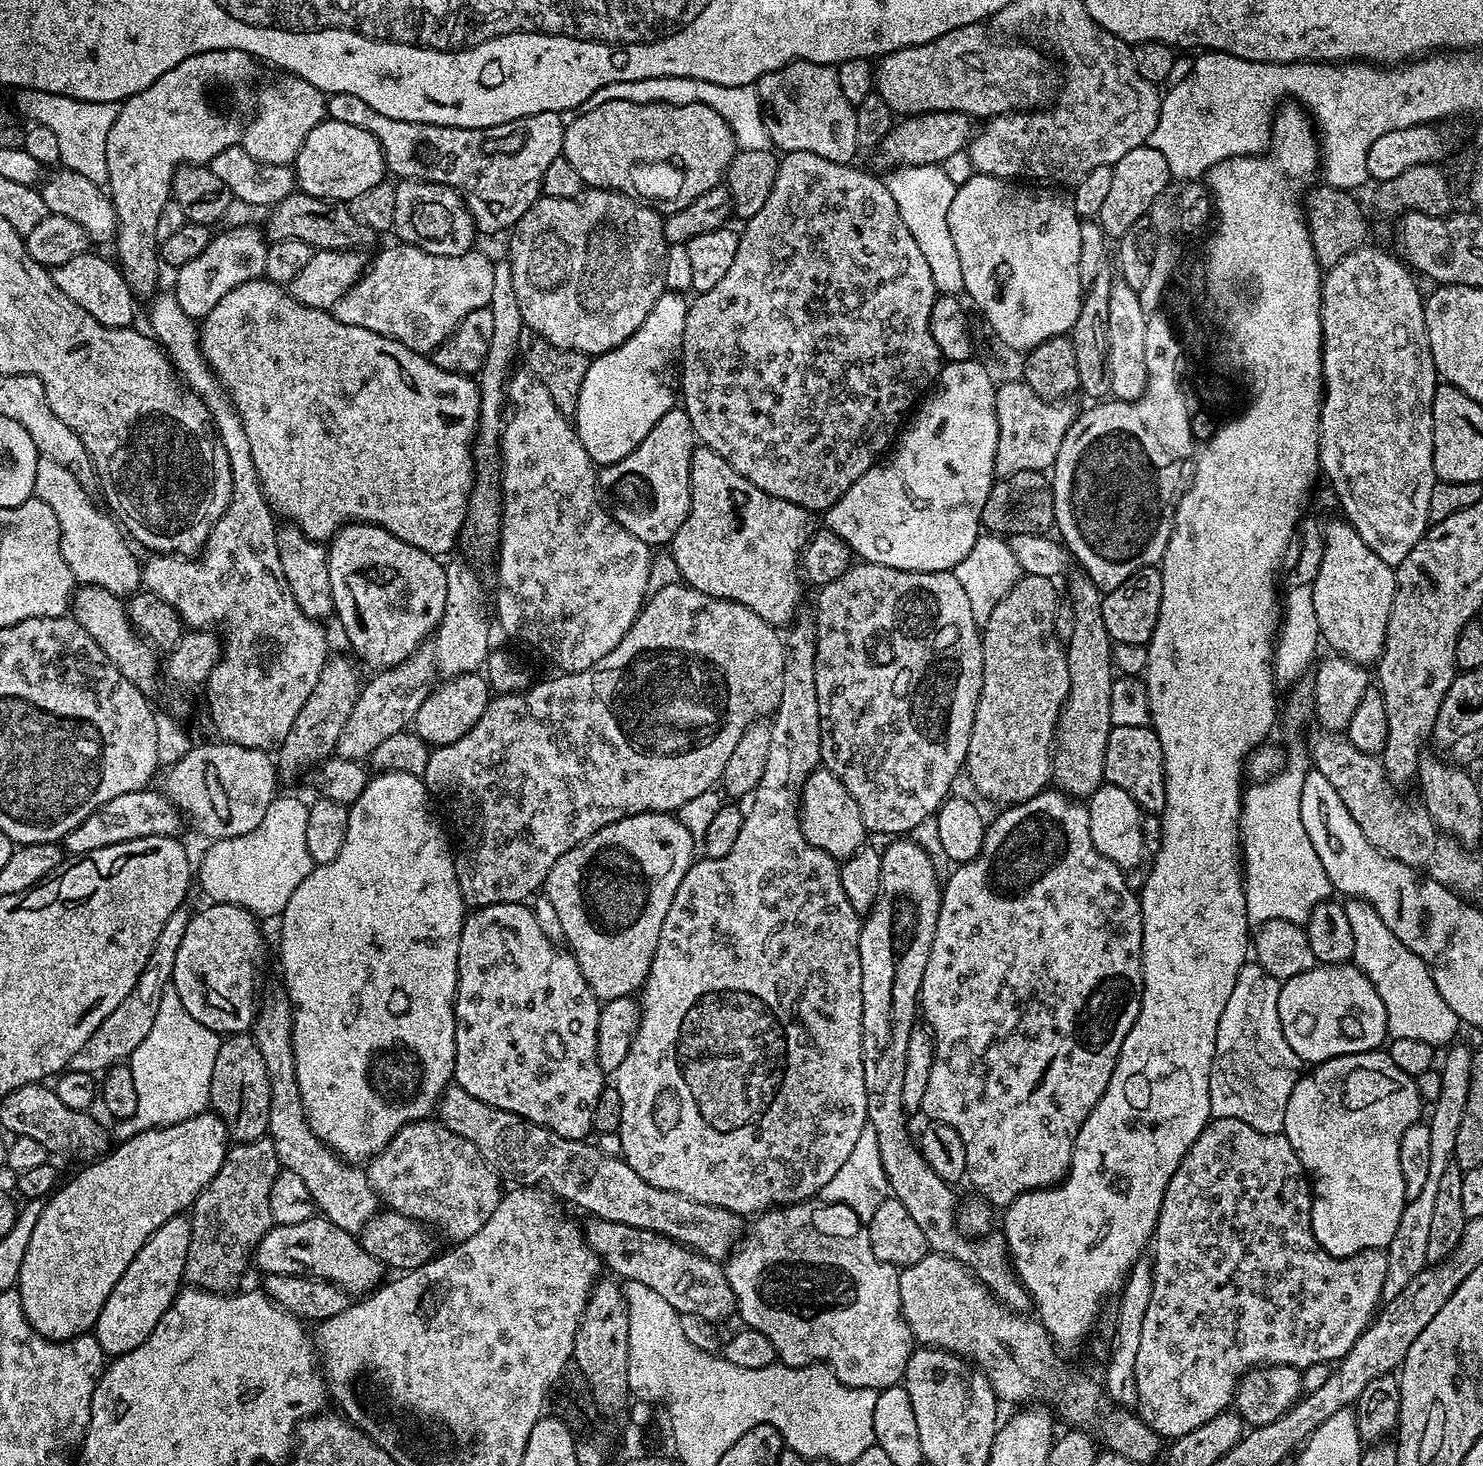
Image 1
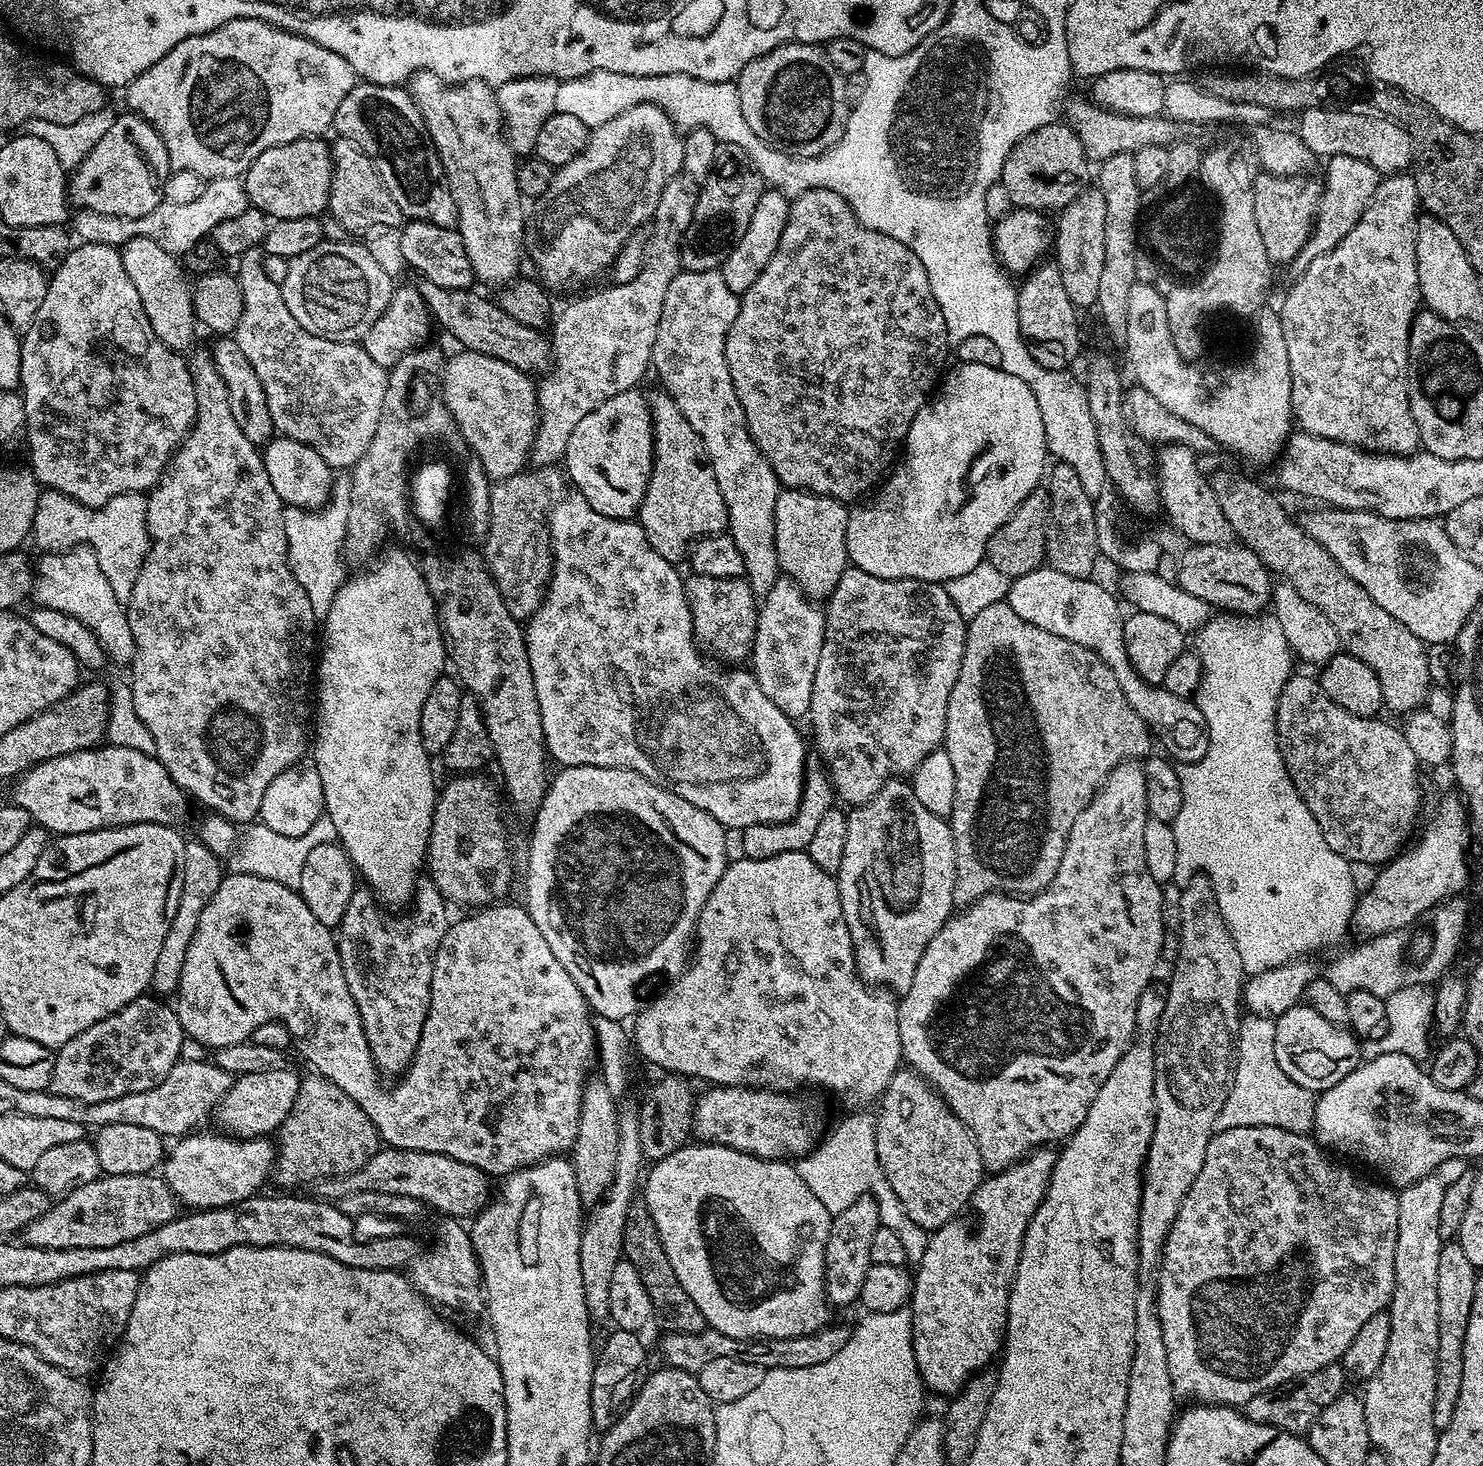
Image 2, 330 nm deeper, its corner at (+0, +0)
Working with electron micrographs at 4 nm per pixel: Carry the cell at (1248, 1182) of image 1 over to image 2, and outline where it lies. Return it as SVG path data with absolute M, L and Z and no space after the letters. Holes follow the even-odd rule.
M1238 1126L1230 1130L1213 1132L1210 1142L1206 1146L1206 1162L1202 1162L1202 1170L1198 1178L1194 1178L1194 1186L1182 1198L1182 1206L1178 1206L1178 1218L1174 1218L1174 1226L1170 1226L1170 1234L1164 1243L1162 1258L1160 1259L1160 1270L1156 1273L1156 1309L1158 1310L1158 1322L1162 1326L1162 1339L1166 1341L1166 1362L1170 1366L1170 1382L1172 1389L1176 1391L1177 1397L1188 1399L1188 1402L1199 1402L1202 1404L1222 1404L1225 1406L1243 1406L1254 1398L1254 1394L1262 1394L1271 1388L1277 1388L1279 1384L1287 1384L1289 1380L1297 1380L1299 1376L1305 1376L1311 1372L1322 1370L1322 1366L1330 1366L1337 1363L1340 1355L1350 1346L1354 1334L1374 1314L1385 1311L1392 1303L1392 1291L1394 1290L1394 1250L1398 1246L1398 1195L1391 1187L1380 1184L1367 1184L1359 1180L1348 1168L1335 1164L1325 1149L1316 1143L1311 1135L1303 1132L1291 1132L1282 1130L1278 1126Z

